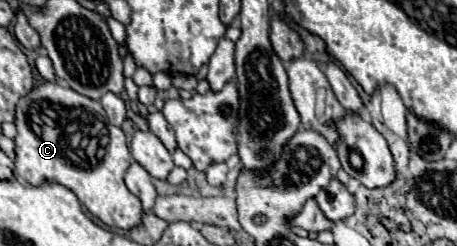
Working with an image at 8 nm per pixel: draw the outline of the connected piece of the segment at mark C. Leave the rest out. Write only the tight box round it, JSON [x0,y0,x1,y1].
[16,82,144,230]

